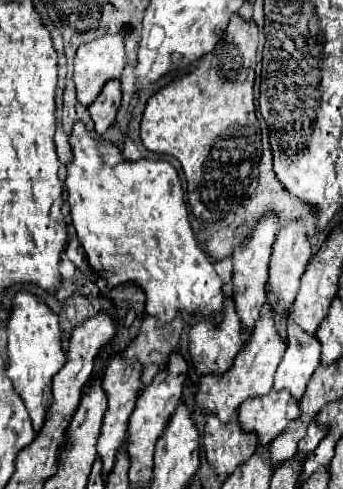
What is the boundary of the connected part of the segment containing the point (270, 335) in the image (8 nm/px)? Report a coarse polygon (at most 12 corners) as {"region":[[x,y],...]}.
{"region":[[266,300],[222,374],[200,380],[196,402],[222,422],[242,400],[272,390],[286,344]]}

